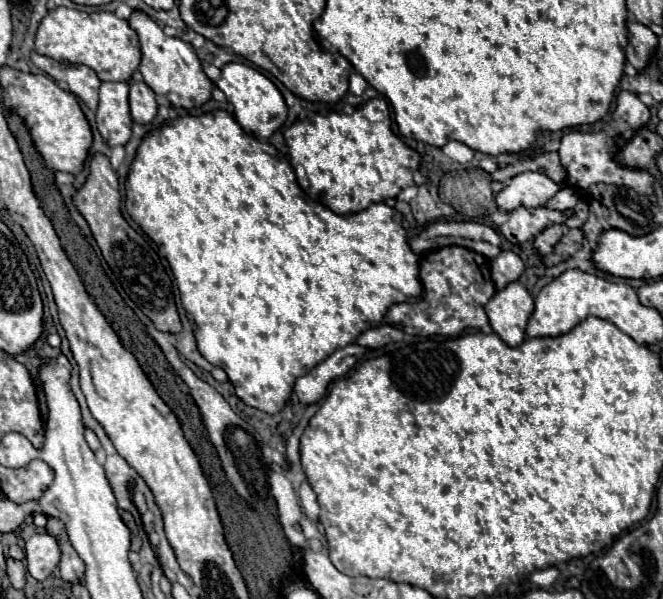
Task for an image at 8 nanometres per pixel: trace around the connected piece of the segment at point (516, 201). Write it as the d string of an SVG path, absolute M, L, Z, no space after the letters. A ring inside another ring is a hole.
M521 173L515 175L501 193L497 193L497 205L503 211L513 211L517 207L543 207L559 189L561 187L543 173Z

